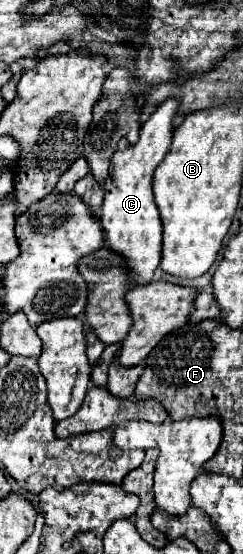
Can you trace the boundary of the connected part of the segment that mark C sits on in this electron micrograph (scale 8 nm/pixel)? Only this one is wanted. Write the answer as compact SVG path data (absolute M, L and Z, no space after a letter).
M166 99L156 107L150 119L140 129L138 143L128 143L128 139L120 141L118 151L112 157L110 177L104 183L104 205L100 211L102 229L106 235L106 247L118 251L128 259L128 269L132 283L146 285L152 281L154 269L160 265L160 247L162 247L162 221L156 209L154 193L152 193L152 179L154 169L162 163L170 149L172 131L174 131L174 117L178 113L178 99Z

